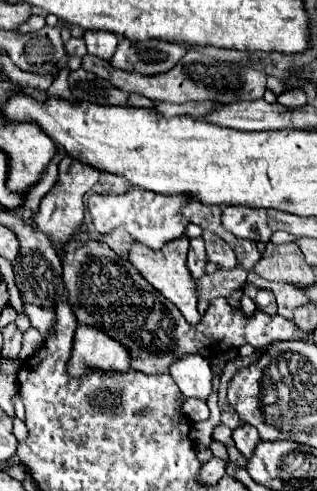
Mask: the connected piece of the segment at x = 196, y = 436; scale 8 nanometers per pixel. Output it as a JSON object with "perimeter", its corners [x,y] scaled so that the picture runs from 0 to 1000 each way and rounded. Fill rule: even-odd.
{"perimeter":[[[672,762],[672,798],[662,802],[650,821],[662,835],[662,847],[653,855],[612,862],[596,884],[625,912],[656,912],[669,894],[669,878],[694,862],[697,833],[685,823],[685,798],[691,792],[697,766]]]}

